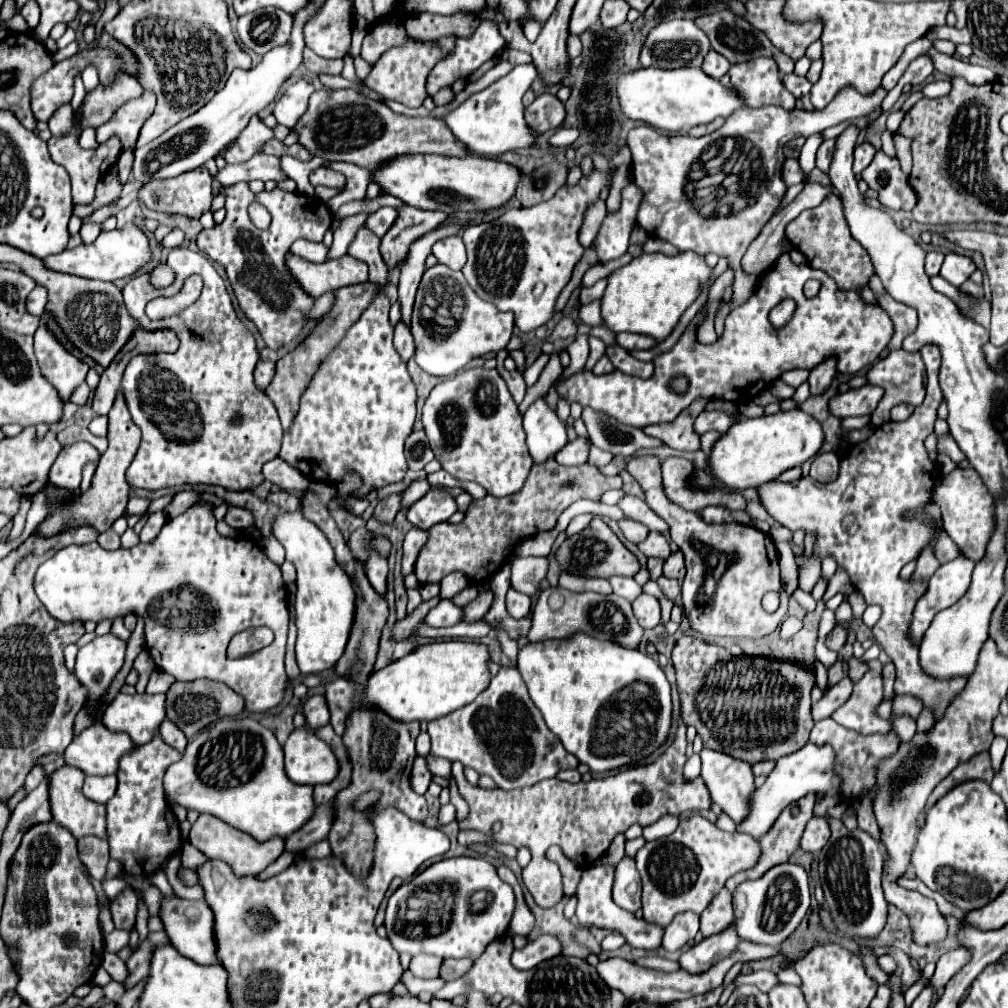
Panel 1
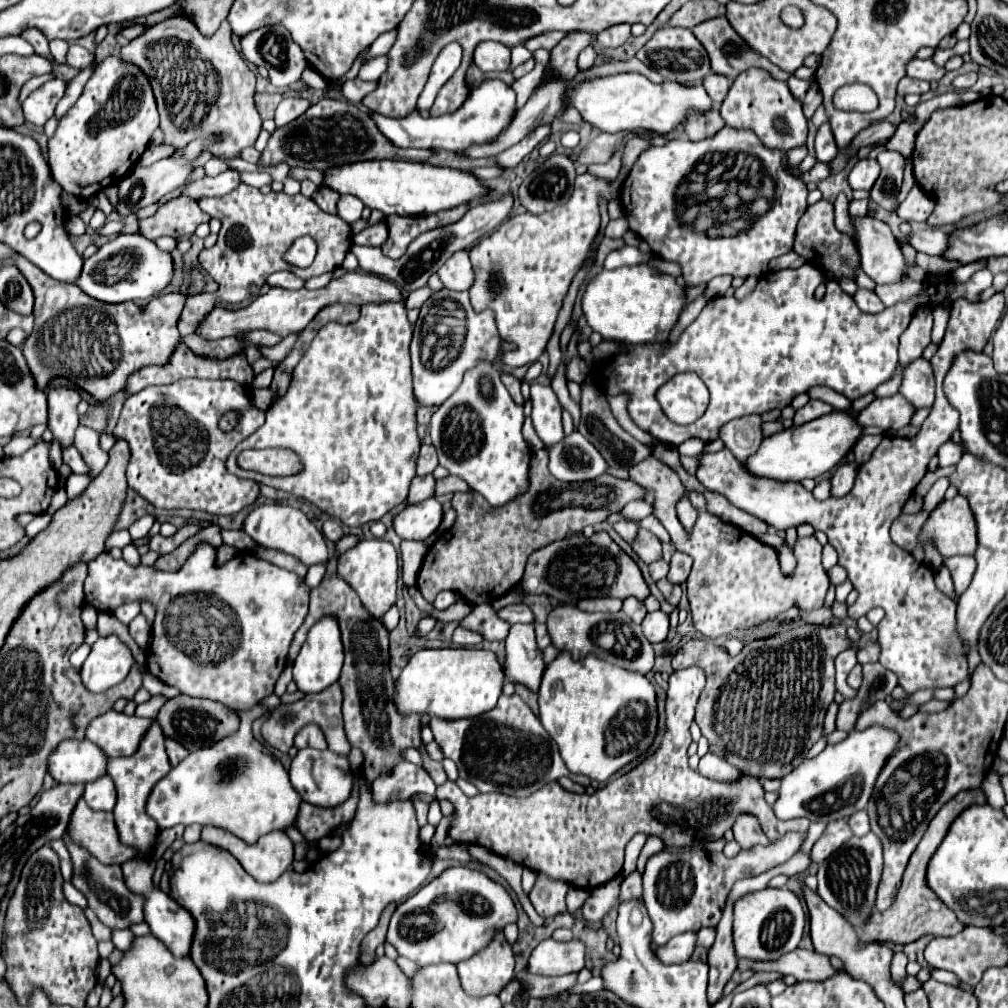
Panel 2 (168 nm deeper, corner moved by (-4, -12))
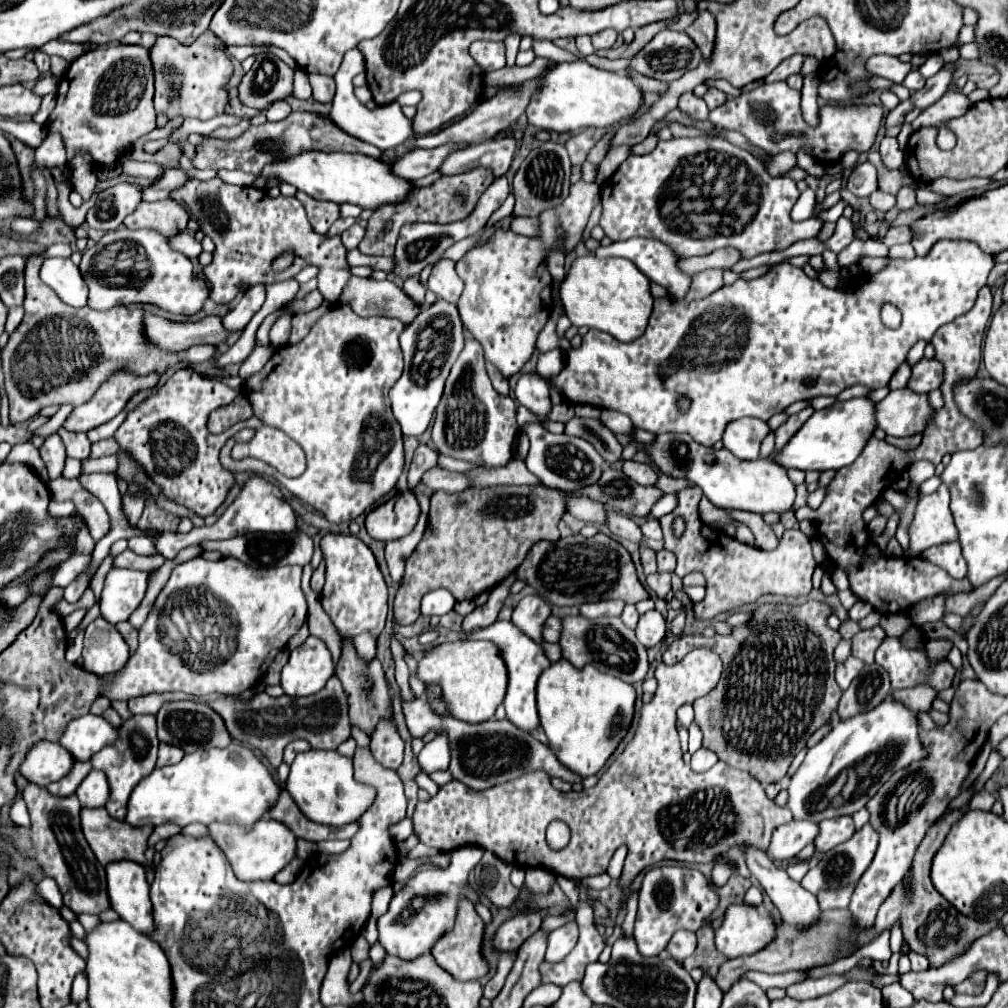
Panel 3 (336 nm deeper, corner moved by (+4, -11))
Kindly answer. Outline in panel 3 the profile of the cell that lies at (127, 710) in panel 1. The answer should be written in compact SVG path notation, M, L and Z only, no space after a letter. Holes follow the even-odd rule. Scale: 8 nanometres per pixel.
M82 715L66 725L58 743L70 751L76 761L88 761L104 745L116 741L116 735L118 729L100 715Z

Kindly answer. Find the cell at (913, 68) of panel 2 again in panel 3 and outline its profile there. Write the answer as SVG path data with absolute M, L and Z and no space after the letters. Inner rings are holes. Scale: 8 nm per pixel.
M876 55L866 61L866 69L870 75L878 75L890 79L896 85L902 85L906 73L910 71L910 63L902 63L898 57L892 55Z

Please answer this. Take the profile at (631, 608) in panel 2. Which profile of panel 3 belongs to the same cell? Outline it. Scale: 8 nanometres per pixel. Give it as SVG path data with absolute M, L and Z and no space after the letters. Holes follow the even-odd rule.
M626 605L624 607L624 613L622 613L622 621L624 621L624 625L626 627L630 627L630 629L636 629L636 623L638 623L638 611L636 611L636 607L634 605Z

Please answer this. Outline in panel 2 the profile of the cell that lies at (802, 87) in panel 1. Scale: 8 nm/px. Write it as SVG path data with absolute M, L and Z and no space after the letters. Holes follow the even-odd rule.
M790 76L790 80L788 80L788 88L790 88L792 96L796 96L796 100L802 100L804 98L808 86L810 86L808 80L798 80L796 76Z

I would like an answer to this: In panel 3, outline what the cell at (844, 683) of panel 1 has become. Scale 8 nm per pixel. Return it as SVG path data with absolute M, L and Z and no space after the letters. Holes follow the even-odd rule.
M864 665L864 669L858 673L858 677L850 683L850 687L842 693L838 715L840 719L848 719L858 713L872 711L876 705L884 701L884 697L890 691L890 679L880 665Z

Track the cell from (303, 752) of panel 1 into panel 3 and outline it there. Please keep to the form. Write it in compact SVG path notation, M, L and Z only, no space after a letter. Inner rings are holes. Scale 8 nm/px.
M306 751L298 753L290 765L286 791L292 795L300 811L314 823L328 827L342 827L358 821L376 799L376 789L354 779L352 759L336 751Z

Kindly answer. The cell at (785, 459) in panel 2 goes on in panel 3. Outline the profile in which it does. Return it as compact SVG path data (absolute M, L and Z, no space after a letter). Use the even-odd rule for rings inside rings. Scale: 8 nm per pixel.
M858 397L850 401L836 401L832 407L814 411L814 415L802 425L802 429L790 439L790 443L772 459L782 467L802 469L802 471L828 471L850 465L858 453L864 449L872 437L876 425L876 403L868 397Z

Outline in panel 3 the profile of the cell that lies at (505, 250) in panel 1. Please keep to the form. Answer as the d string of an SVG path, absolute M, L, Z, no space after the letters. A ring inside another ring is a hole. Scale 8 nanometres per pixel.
M578 181L570 187L570 195L558 209L540 215L542 227L538 239L498 229L488 243L474 247L456 263L456 273L464 281L464 293L458 301L462 323L482 343L486 361L494 363L506 379L522 371L536 347L536 337L552 311L552 277L546 267L546 255L556 241L556 223L560 221L566 229L564 249L570 251L580 241L596 203L598 185Z

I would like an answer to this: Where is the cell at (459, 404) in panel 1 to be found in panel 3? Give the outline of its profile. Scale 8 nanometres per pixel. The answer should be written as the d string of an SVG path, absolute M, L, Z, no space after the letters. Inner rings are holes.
M468 337L446 379L446 389L436 409L432 427L432 443L440 455L466 461L484 461L486 467L496 467L506 465L512 459L512 443L516 435L516 401L502 397L492 389L490 377L484 369L482 345L474 337Z

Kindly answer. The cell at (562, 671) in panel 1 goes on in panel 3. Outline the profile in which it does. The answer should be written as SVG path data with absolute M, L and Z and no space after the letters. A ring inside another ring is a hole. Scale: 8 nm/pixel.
M560 659L540 675L536 699L540 725L550 741L550 749L570 771L580 777L590 777L604 767L612 751L628 733L636 691L632 685L614 675L600 673L592 665L576 669L566 659Z

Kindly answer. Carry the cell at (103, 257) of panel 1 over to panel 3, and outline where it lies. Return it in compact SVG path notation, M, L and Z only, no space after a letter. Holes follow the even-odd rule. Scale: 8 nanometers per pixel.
M114 229L108 231L94 247L86 249L80 263L80 273L88 283L90 297L88 307L106 311L116 305L136 305L150 303L158 305L168 313L196 315L210 291L206 279L194 275L192 261L174 251L168 237L152 229Z

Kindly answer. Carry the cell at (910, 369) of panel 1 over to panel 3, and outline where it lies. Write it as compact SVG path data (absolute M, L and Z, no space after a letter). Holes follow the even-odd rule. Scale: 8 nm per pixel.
M922 359L912 367L912 377L908 387L916 393L930 393L940 387L940 381L944 379L944 367L936 359Z

